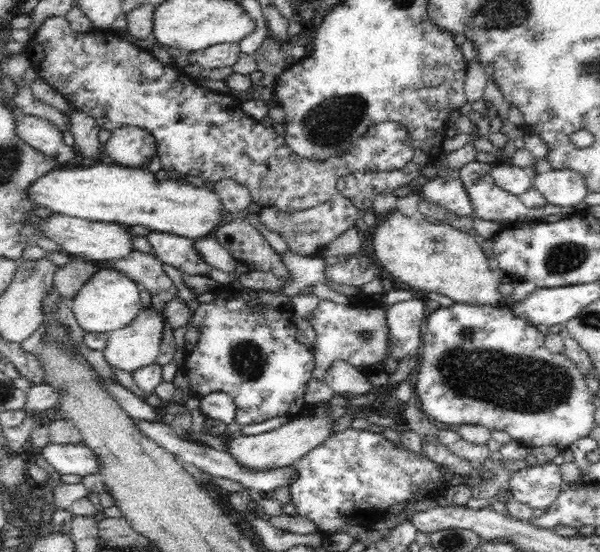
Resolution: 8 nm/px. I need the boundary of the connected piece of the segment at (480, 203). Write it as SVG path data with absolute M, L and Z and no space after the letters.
M471 161L466 163L464 167L459 169L459 175L463 184L465 185L466 192L472 200L472 206L474 206L474 216L480 219L499 221L506 220L510 222L532 222L541 221L548 215L560 215L561 218L568 218L576 213L574 206L560 207L560 205L552 205L547 203L544 207L528 208L522 203L519 196L514 195L494 184L493 178L491 177L493 165L489 163L480 163L479 161Z

